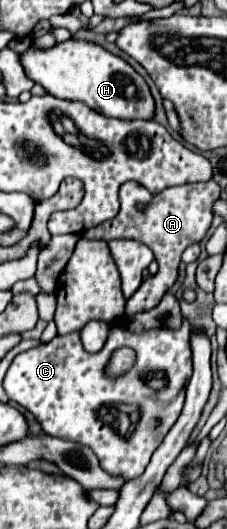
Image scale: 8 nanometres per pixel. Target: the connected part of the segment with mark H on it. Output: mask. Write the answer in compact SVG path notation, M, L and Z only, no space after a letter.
M69 39L57 43L55 49L27 49L21 55L21 61L25 73L57 99L81 101L97 113L113 119L151 121L155 117L155 99L145 79L127 61L95 43Z

